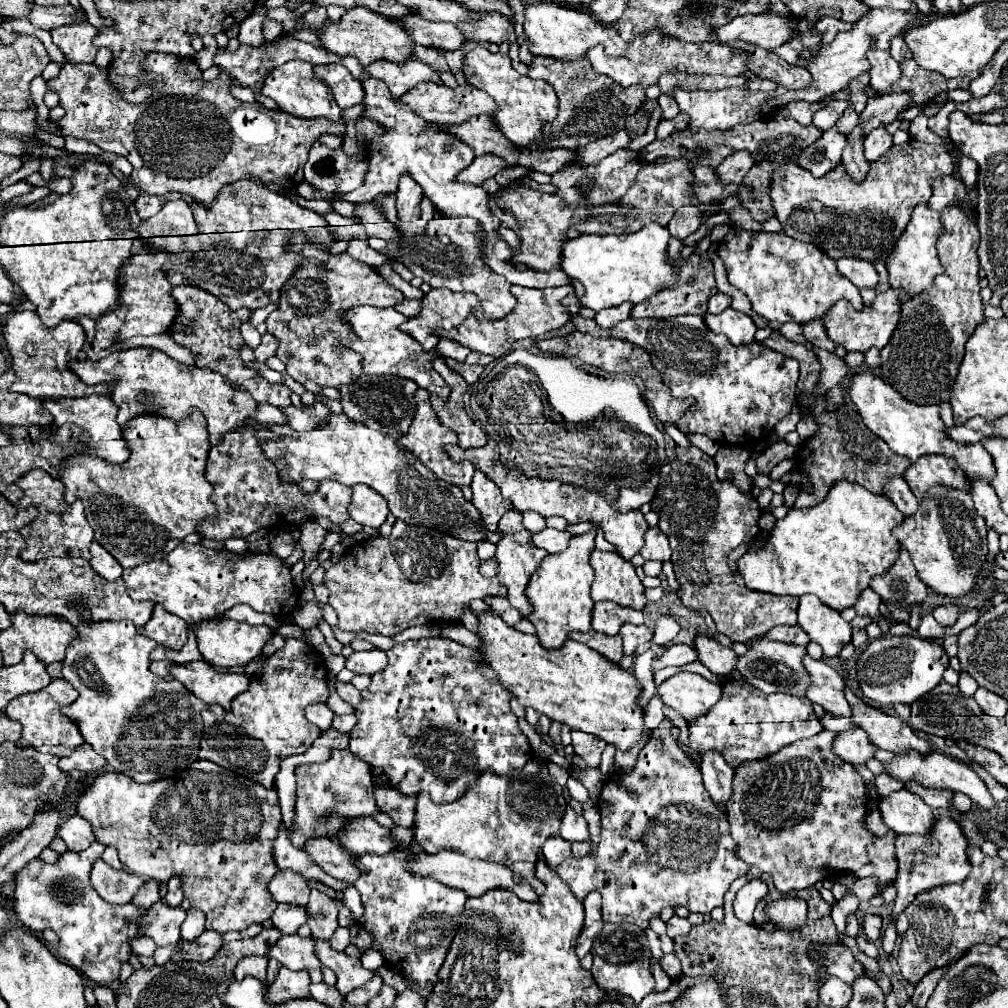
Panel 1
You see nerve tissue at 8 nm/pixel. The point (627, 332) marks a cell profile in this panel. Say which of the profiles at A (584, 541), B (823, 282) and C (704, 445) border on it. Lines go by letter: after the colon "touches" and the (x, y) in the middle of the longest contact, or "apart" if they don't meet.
A: apart
B: apart
C: touches (706, 435)

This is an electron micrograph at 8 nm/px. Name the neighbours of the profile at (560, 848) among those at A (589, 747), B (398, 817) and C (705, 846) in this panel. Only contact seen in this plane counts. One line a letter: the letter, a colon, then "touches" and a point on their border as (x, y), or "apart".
A: apart
B: apart
C: touches (562, 860)

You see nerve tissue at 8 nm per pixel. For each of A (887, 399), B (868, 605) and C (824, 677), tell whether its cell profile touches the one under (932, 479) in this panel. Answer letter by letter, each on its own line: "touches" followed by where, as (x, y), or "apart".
A: touches (945, 456)
B: apart
C: apart

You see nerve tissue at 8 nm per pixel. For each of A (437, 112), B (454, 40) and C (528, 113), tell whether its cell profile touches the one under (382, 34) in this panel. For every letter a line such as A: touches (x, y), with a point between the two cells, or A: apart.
A: apart
B: touches (404, 29)
C: apart

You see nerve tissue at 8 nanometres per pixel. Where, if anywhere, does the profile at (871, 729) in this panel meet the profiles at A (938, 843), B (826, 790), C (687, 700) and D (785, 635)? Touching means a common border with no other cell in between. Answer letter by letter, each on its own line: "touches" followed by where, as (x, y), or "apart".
A: apart
B: apart
C: apart
D: apart

